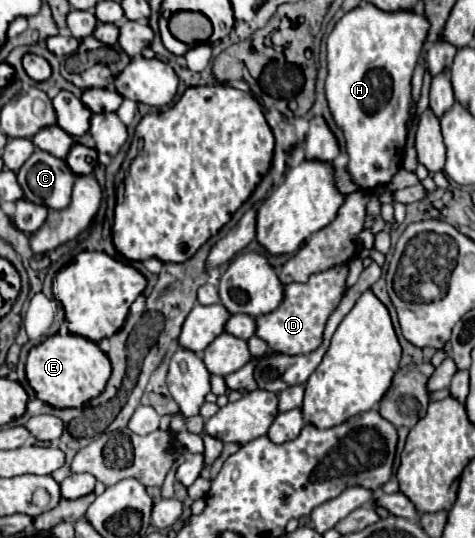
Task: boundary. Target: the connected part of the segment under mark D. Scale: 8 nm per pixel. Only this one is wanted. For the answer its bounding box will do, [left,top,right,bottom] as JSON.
[256,264,348,354]

